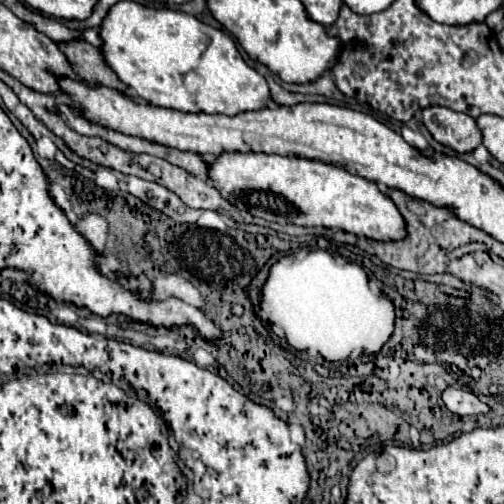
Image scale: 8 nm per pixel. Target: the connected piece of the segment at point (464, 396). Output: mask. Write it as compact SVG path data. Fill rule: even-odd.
M448 386L442 392L442 400L444 400L446 408L458 416L478 416L478 414L488 412L488 406L474 392L464 390L464 388Z

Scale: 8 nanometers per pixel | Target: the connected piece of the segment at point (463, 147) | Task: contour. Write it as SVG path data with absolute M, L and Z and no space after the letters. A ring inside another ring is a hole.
M428 106L422 110L422 122L436 142L454 148L460 154L472 152L482 142L480 128L468 114L444 106Z

